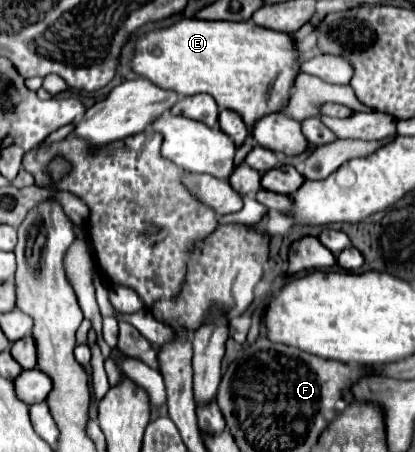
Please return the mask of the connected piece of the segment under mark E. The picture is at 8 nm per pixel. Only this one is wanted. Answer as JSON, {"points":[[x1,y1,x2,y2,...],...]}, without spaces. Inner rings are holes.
{"points":[[182,19,174,23,168,29,156,29,138,39,136,53,134,53,134,71,152,83,172,89,178,95,198,95,208,93,216,99,220,109,232,109,236,111,246,127,250,129,248,139,240,149,236,149,234,167,244,163,248,151,252,151,252,123,256,119,262,119,264,115,278,113,284,105,284,101,290,95,290,87,298,75,298,47,294,39,288,33,280,31,268,31,264,27,252,25,250,21,202,21,202,19]]}

